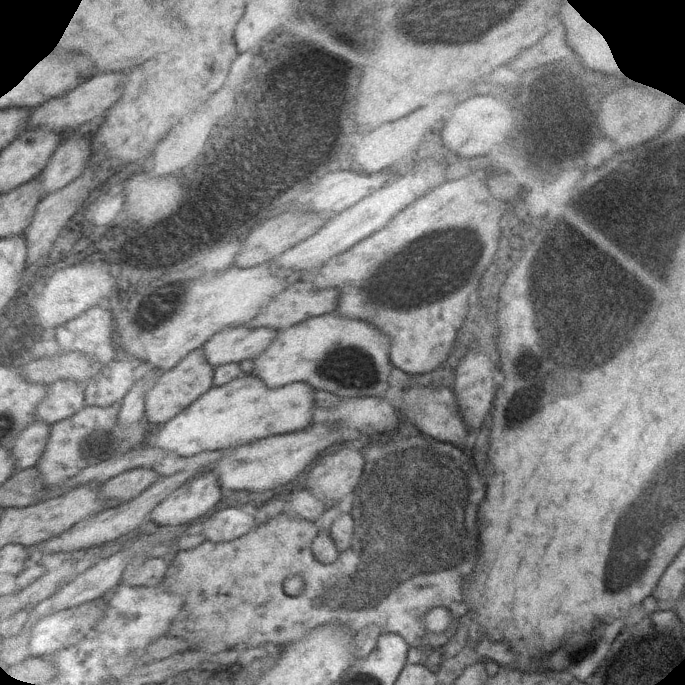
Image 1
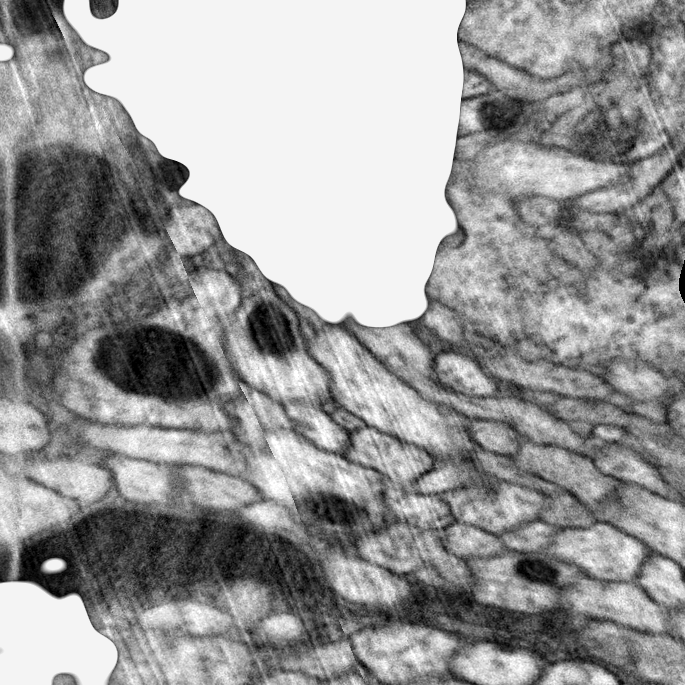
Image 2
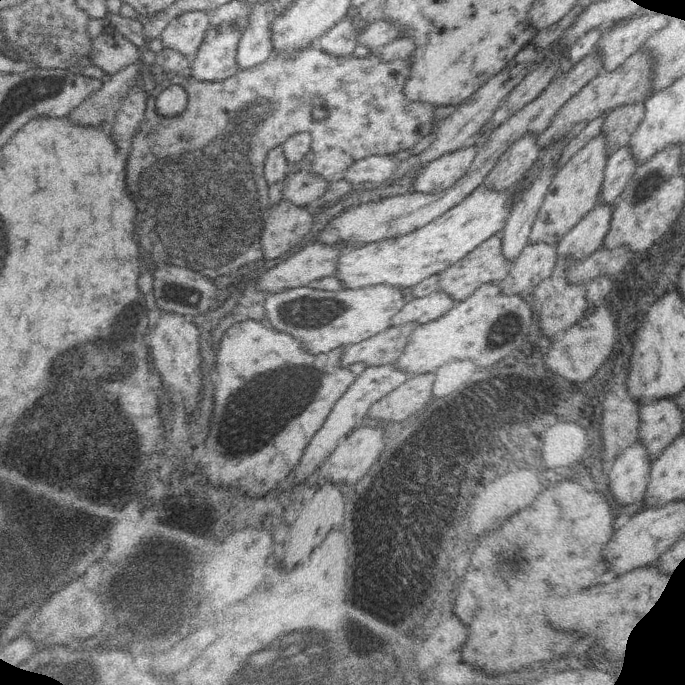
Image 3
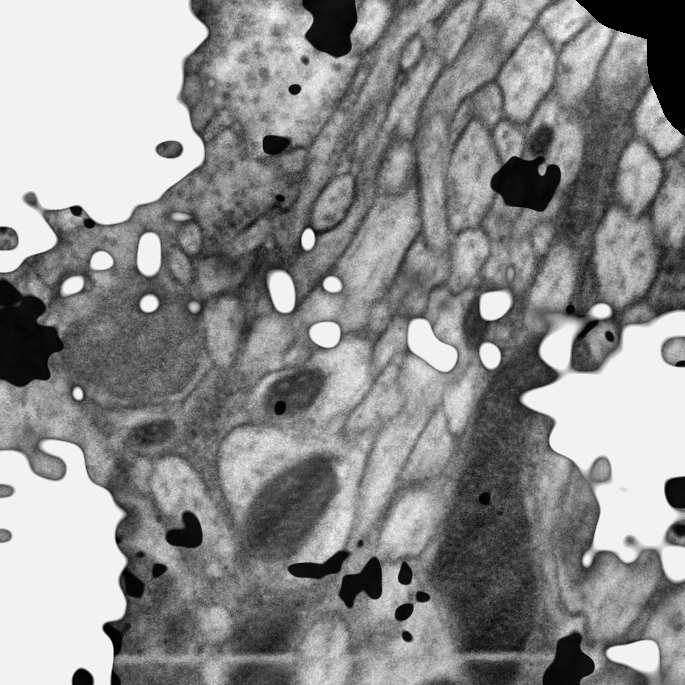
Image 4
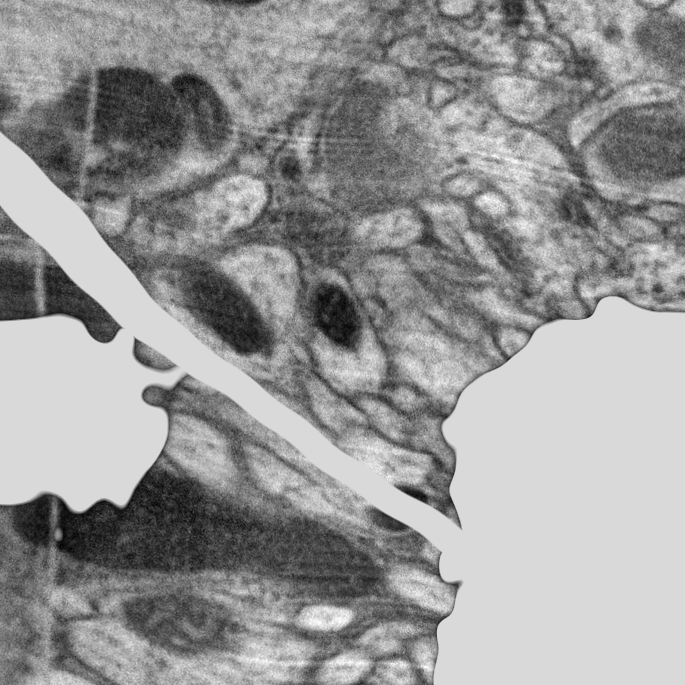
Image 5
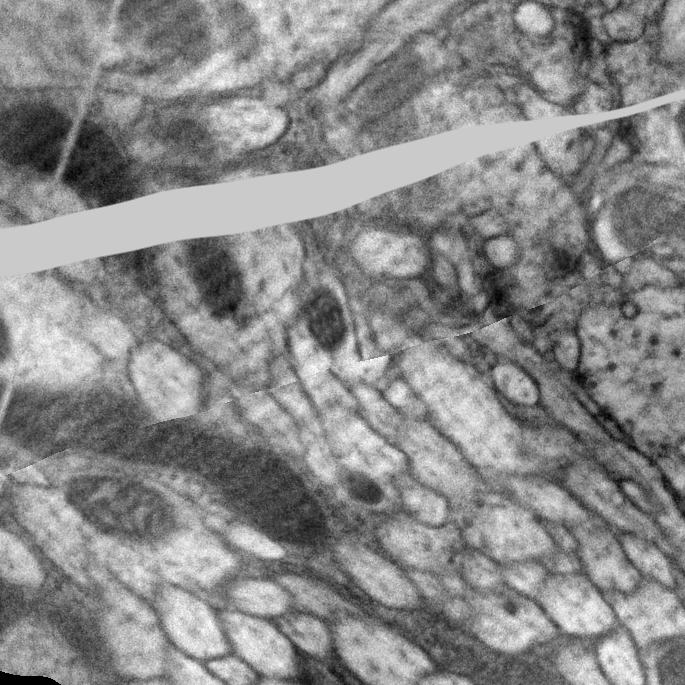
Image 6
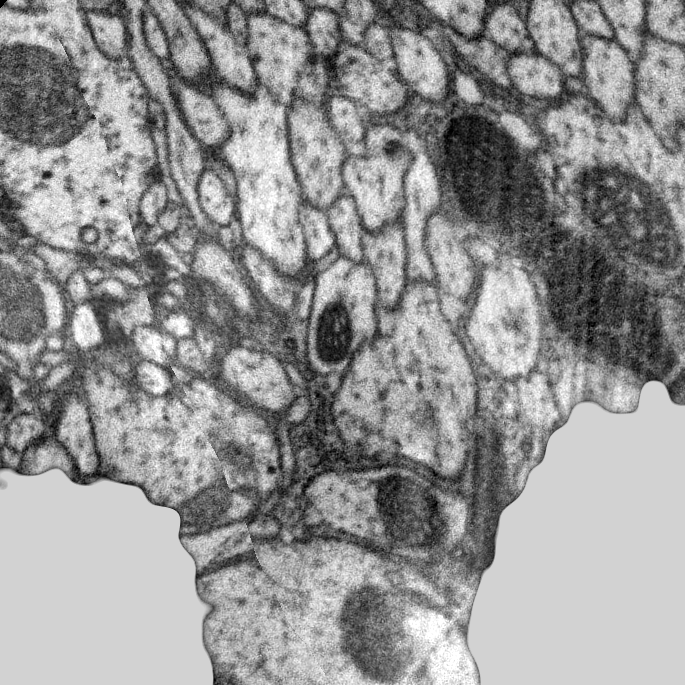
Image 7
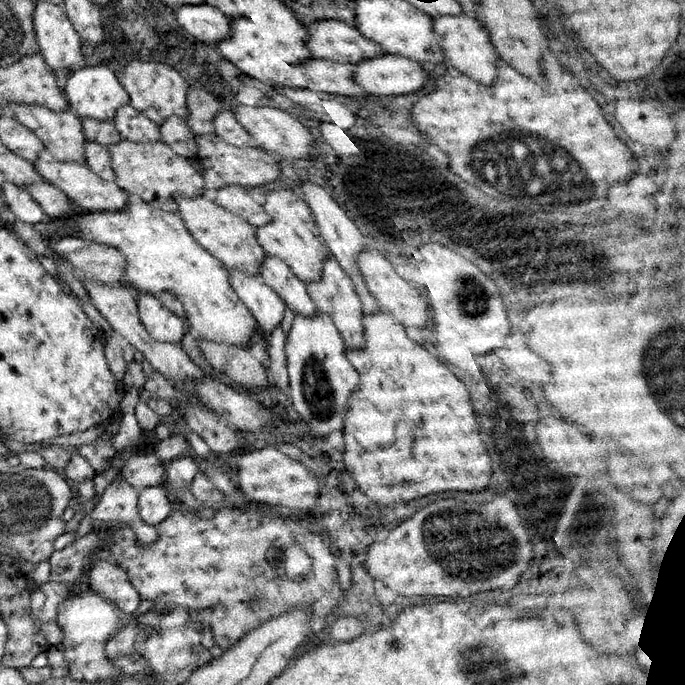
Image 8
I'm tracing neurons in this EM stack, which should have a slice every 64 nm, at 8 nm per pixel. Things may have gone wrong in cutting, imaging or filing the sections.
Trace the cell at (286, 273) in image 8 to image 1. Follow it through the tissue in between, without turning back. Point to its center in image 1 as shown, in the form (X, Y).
(239, 344)

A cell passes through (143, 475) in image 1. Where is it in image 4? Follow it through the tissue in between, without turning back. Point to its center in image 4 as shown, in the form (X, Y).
(395, 171)

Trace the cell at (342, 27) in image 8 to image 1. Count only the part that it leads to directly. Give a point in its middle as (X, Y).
(10, 213)

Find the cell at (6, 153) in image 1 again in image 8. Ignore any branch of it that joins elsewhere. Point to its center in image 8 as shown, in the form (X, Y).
(402, 30)

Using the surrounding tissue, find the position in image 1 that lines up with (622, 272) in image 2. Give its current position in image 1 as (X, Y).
(151, 682)

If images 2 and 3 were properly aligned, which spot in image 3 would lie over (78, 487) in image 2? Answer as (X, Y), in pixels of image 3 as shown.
(323, 522)

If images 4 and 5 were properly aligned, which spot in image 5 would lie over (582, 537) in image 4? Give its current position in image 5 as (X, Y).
(181, 624)

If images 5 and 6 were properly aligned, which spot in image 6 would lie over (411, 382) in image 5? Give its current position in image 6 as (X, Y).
(405, 382)

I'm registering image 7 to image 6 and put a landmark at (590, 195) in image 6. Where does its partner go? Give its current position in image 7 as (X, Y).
(55, 355)

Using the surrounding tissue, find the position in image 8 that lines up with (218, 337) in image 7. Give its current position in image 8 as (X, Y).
(221, 456)

